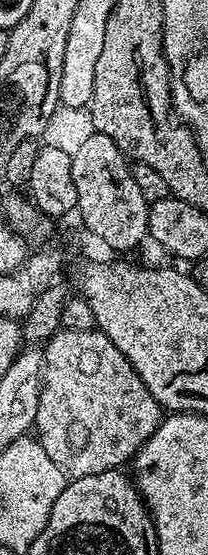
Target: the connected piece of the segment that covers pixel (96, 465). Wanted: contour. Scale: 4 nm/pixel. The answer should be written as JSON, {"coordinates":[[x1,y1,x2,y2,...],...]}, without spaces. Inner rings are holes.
{"coordinates":[[62,329,50,337,43,350,44,367,35,435,43,449,47,449,47,457,51,457,51,461,55,461,55,465,59,465,66,476,74,479,124,468,148,441,151,433,159,429,163,418,161,403,151,397,139,373,135,373,131,361,127,361,127,357,115,349,115,345,102,331]]}

